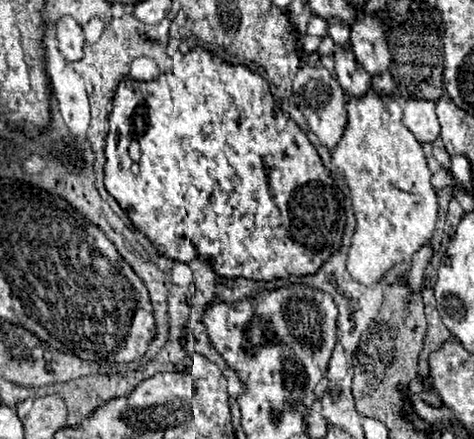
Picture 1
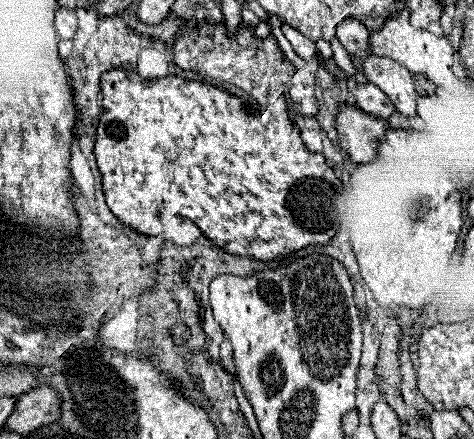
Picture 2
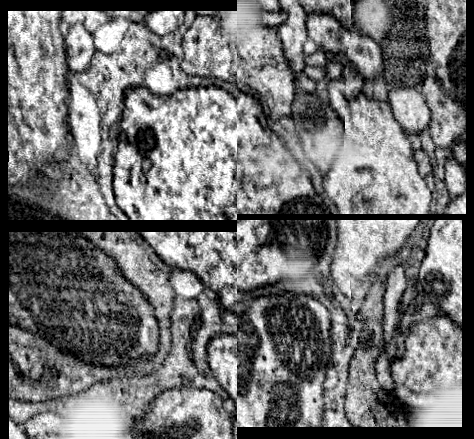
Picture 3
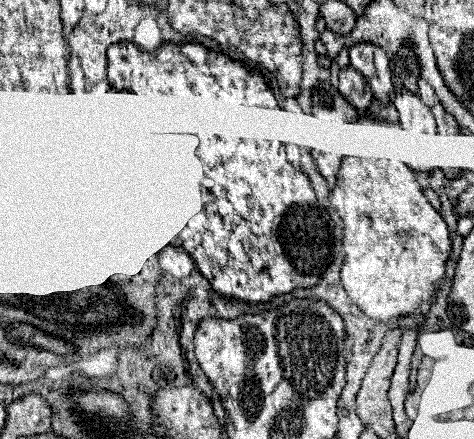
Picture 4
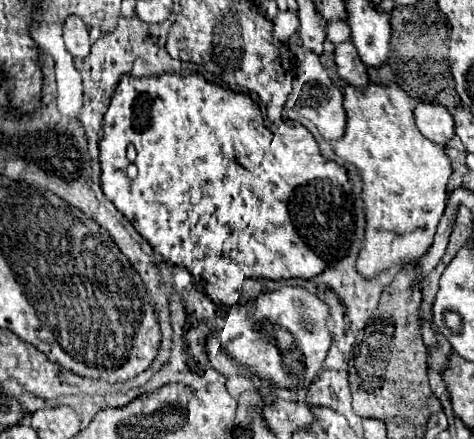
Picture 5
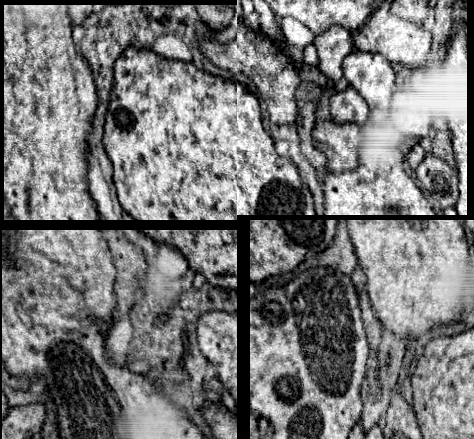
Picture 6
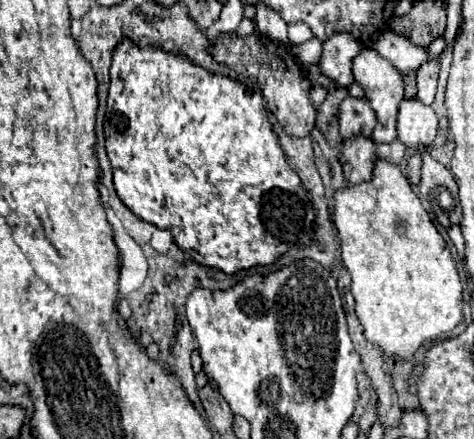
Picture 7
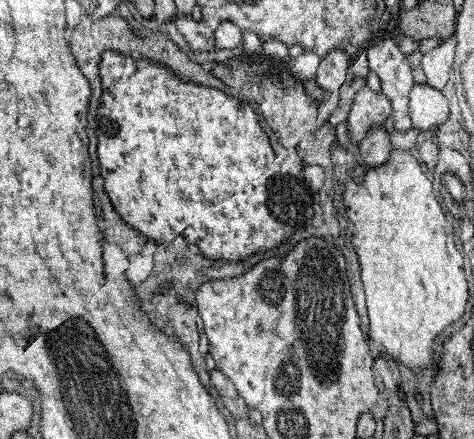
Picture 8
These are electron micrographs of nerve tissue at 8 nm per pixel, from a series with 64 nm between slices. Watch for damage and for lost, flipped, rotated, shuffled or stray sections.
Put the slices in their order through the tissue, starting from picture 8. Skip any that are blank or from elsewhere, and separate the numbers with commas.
8, 7, 6, 2, 4, 3, 1, 5

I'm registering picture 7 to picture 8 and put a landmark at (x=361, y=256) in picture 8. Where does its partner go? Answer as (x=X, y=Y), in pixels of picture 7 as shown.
(x=352, y=272)

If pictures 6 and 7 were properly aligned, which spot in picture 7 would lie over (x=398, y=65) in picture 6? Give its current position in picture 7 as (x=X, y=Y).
(x=409, y=75)

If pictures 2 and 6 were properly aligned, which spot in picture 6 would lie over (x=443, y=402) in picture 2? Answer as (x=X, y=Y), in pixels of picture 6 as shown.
(x=429, y=429)

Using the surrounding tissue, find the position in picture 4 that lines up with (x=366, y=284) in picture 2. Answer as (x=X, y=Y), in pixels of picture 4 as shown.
(x=359, y=311)

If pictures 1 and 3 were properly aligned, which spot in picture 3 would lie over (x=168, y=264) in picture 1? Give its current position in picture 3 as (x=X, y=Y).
(x=180, y=278)

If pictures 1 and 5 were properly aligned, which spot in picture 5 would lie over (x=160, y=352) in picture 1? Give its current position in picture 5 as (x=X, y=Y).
(x=158, y=358)

